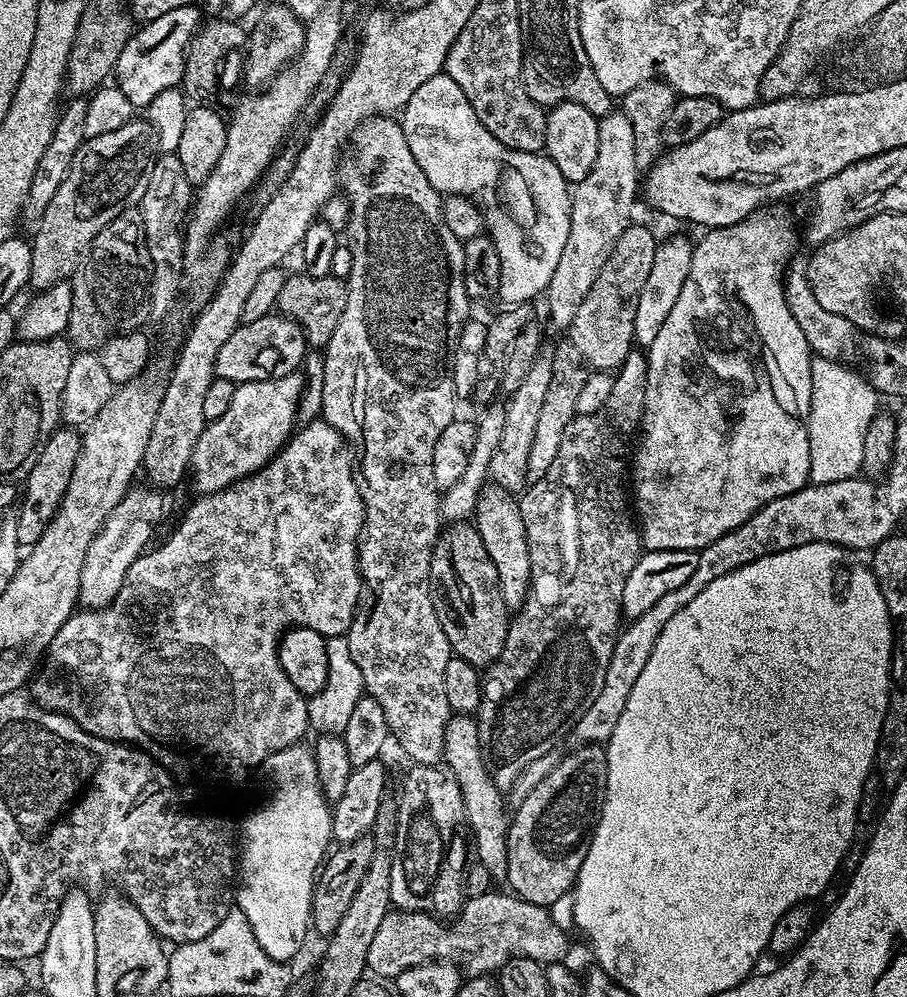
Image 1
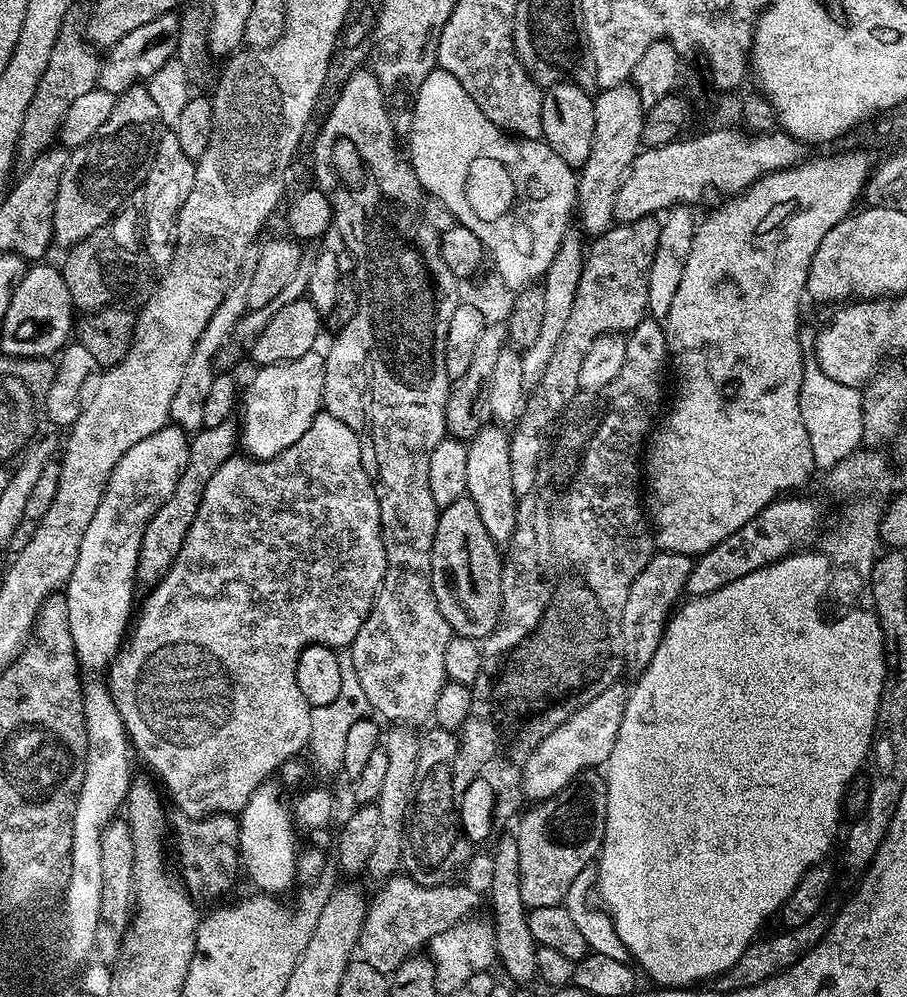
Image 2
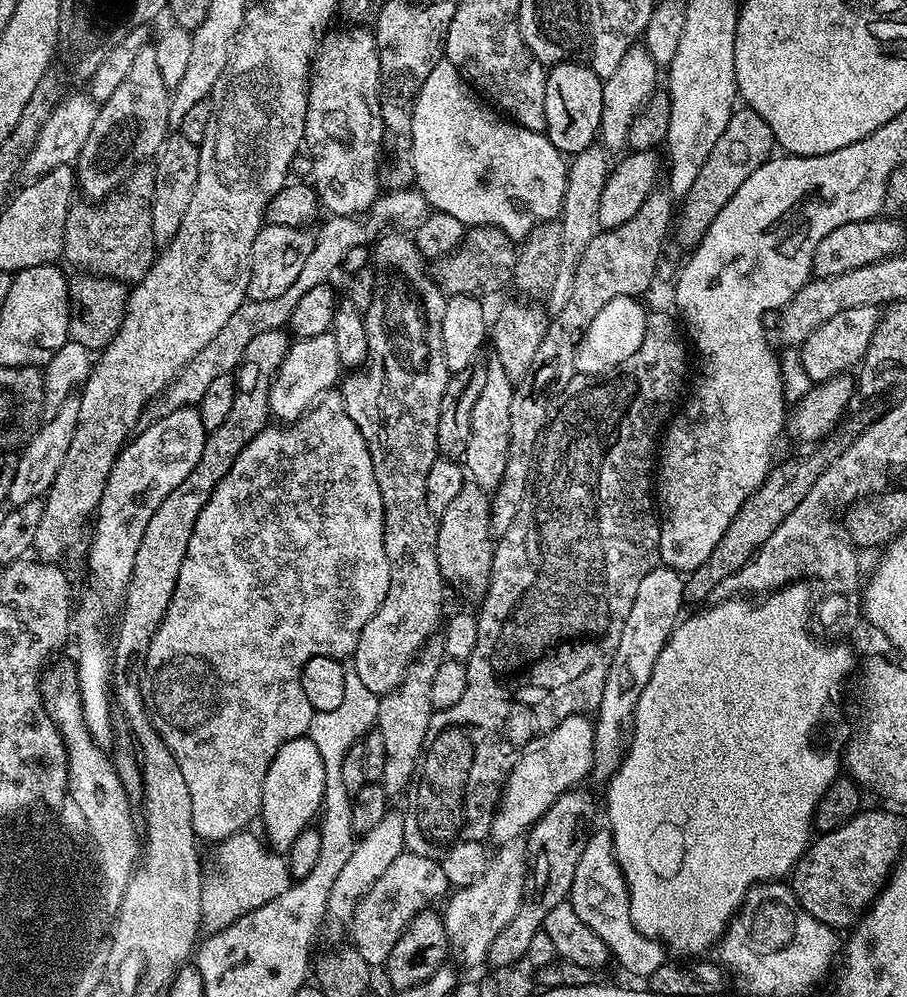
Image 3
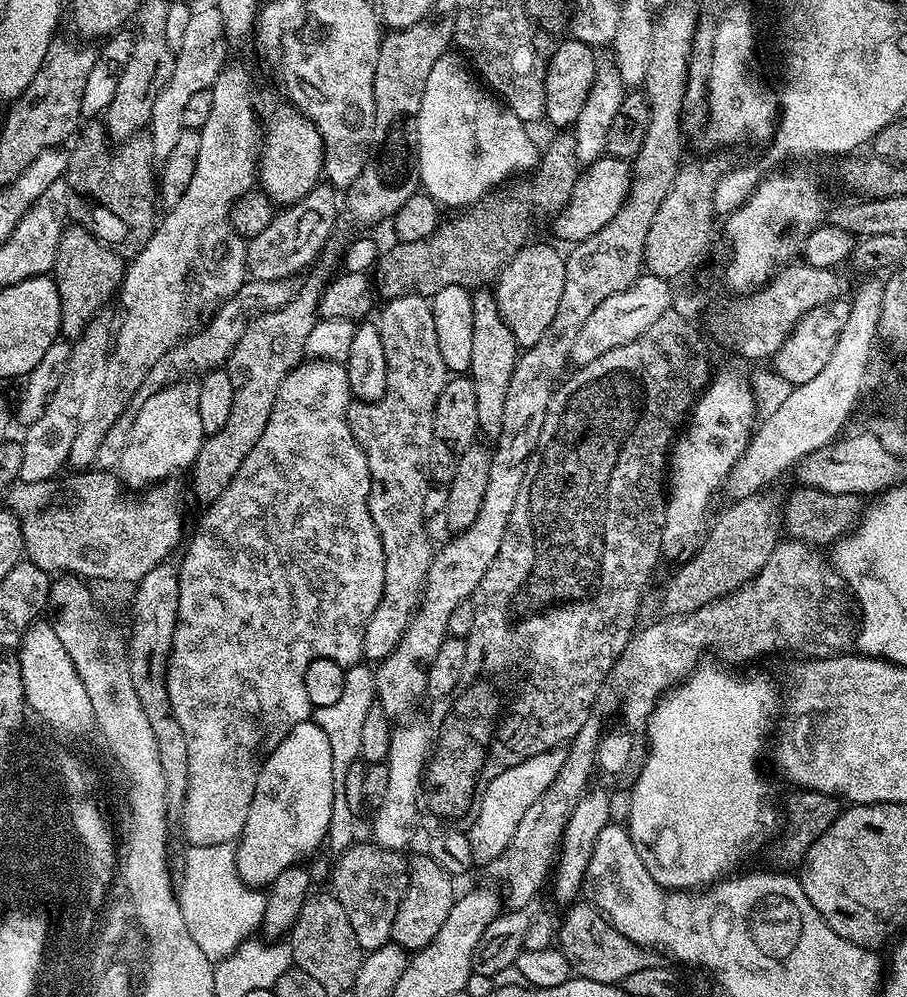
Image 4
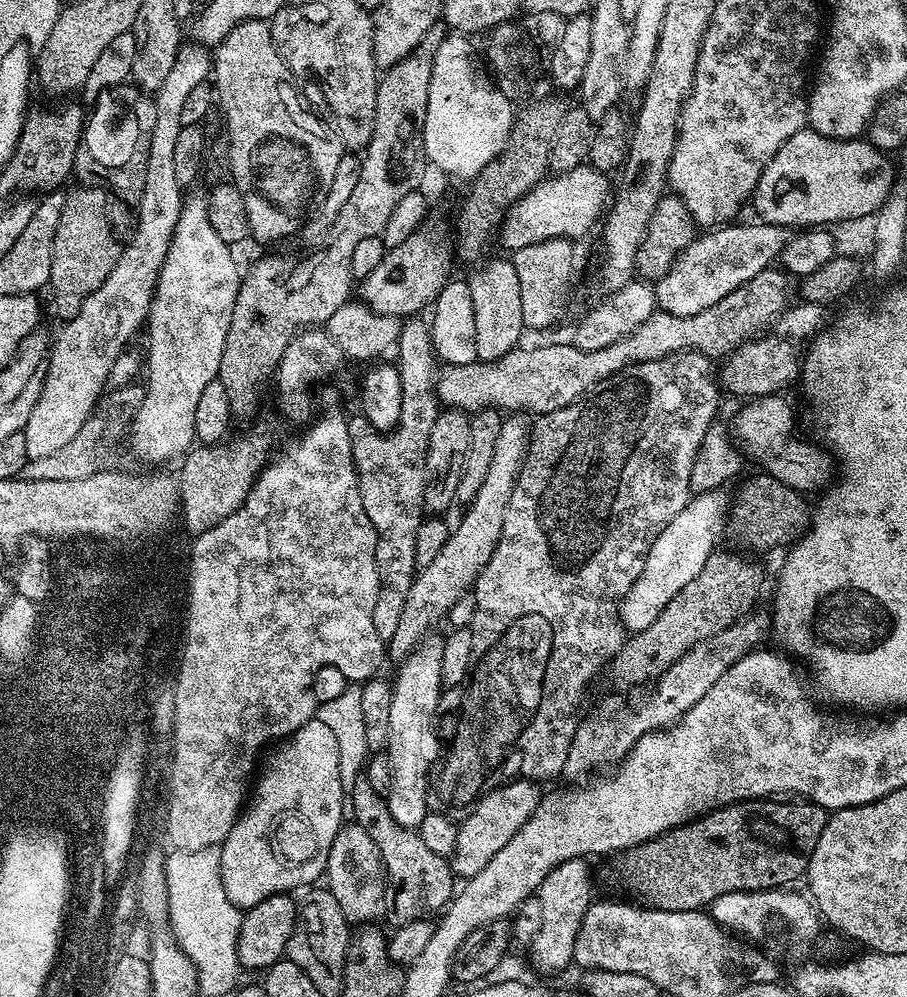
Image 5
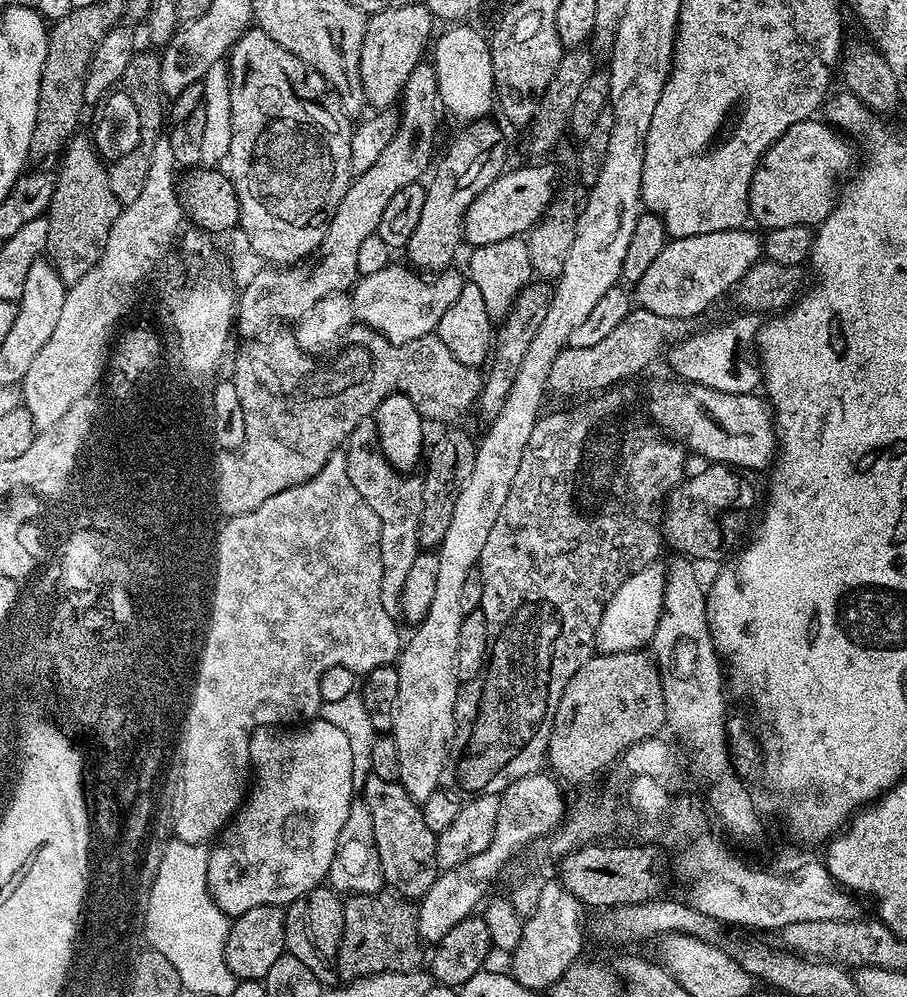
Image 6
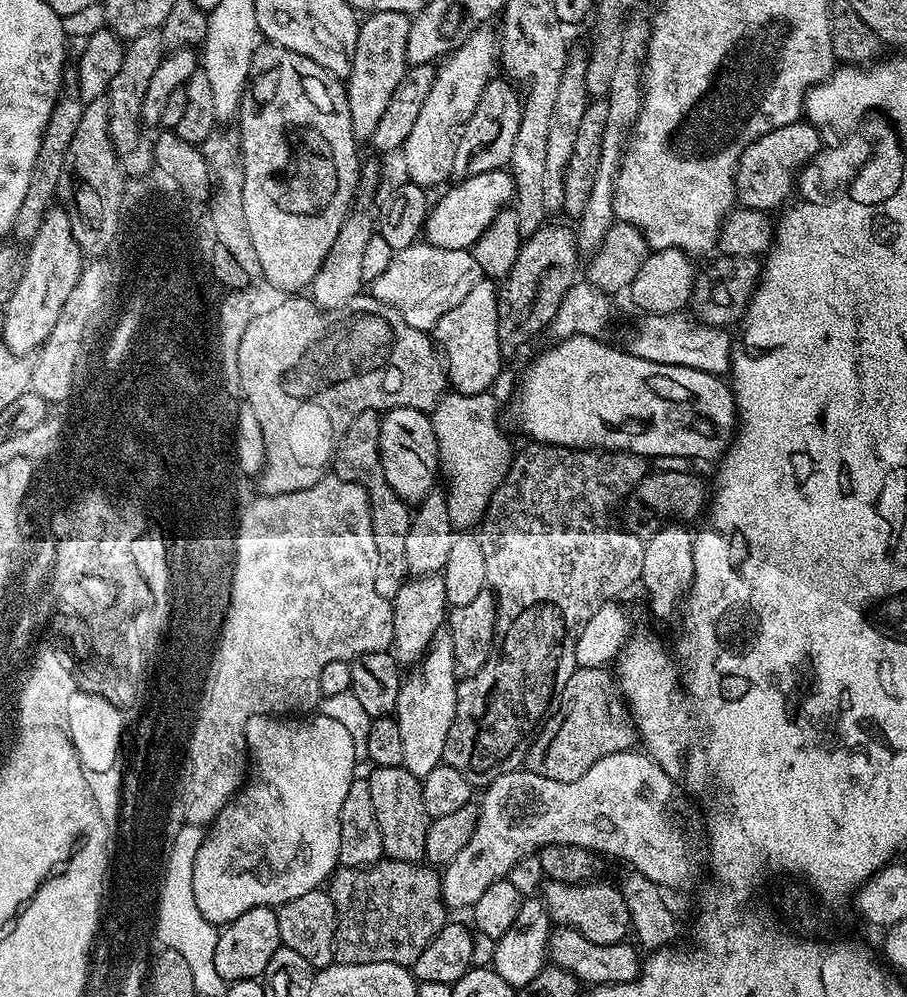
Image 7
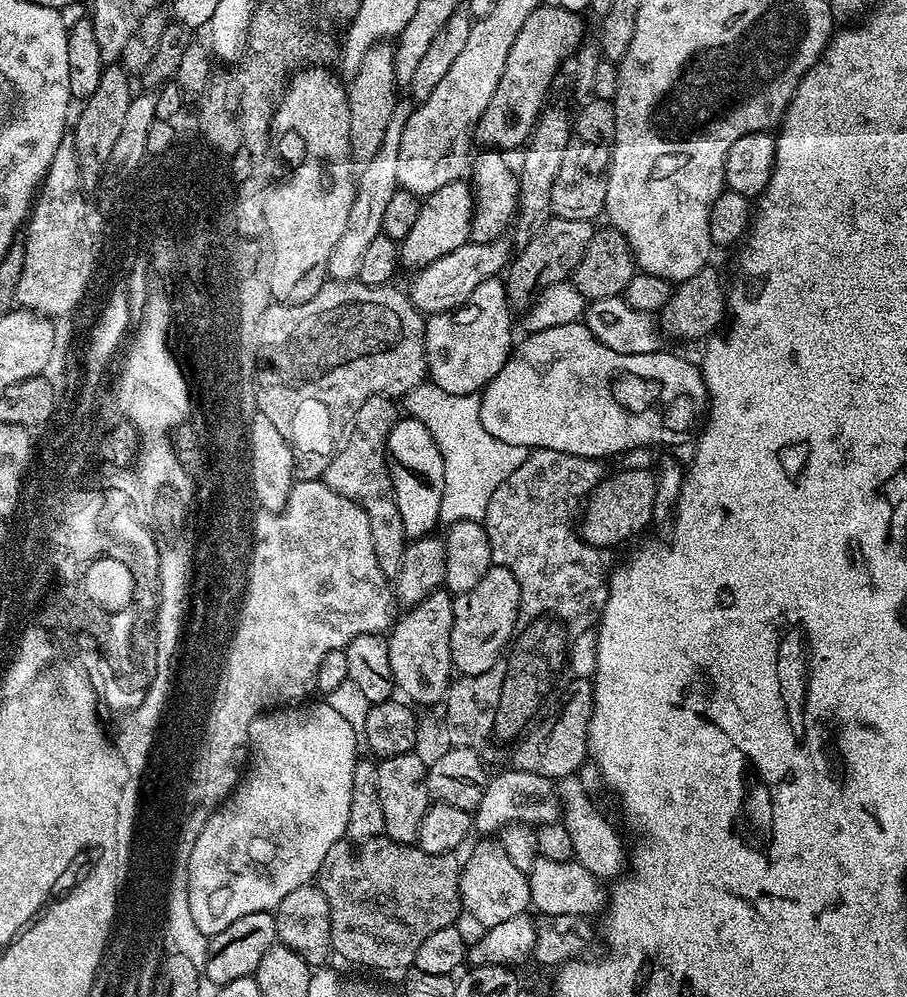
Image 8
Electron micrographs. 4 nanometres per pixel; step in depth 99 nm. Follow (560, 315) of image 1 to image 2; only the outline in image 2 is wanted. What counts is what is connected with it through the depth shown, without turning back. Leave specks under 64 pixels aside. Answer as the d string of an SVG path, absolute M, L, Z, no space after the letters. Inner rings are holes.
M631 83L619 84L603 89L594 99L594 142L590 146L590 158L579 169L576 186L578 205L578 224L595 238L613 227L614 200L620 183L628 173L637 152L641 151L642 126L644 125L645 106L640 101Z

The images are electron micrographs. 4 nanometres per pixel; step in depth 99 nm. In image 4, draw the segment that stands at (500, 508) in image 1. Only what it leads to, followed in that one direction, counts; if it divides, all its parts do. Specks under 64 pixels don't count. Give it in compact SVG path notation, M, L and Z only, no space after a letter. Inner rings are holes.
M480 290L473 295L474 351L470 354L467 375L474 386L474 398L478 406L478 426L489 438L499 436L502 430L502 406L506 406L506 390L510 390L510 378L518 359L518 345L510 328L503 320L495 295Z

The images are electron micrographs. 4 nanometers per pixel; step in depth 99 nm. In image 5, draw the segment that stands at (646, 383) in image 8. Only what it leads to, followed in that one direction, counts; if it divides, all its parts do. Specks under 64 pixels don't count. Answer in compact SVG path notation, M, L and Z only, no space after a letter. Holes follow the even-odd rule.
M783 395L775 396L758 396L749 399L740 408L740 413L736 416L736 434L734 440L742 449L745 457L757 460L761 464L763 471L769 476L778 478L778 482L782 482L786 486L790 486L796 492L811 494L811 492L824 490L833 483L834 477L838 472L838 464L831 452L819 443L811 444L808 440L798 440L792 434L792 408L784 401Z

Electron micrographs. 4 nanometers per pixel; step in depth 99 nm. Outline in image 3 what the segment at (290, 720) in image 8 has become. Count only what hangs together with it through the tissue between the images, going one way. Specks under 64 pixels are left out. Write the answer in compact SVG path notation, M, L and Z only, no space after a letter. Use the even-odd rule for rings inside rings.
M307 735L286 742L278 754L274 754L274 762L270 762L270 770L266 770L266 782L262 782L258 817L259 823L264 823L263 835L273 849L287 850L294 838L317 819L324 802L325 786L326 770L322 766L322 757L318 754L318 746L314 746Z

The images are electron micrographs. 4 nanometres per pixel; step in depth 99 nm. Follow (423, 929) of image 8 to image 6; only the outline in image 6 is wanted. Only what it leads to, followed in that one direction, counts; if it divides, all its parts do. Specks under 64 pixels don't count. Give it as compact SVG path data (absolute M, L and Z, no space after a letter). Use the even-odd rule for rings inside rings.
M349 895L343 901L344 921L336 963L341 981L358 980L379 972L406 972L421 967L420 959L423 956L425 959L426 952L420 949L422 941L420 931L416 928L416 912L408 909L409 905L401 902L395 895L384 895Z

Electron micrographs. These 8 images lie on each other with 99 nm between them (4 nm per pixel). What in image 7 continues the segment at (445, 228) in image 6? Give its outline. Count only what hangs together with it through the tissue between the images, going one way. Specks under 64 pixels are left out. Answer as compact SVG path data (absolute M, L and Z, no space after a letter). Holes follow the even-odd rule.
M503 79L489 80L482 98L478 98L478 106L474 106L474 114L470 122L466 122L462 130L458 142L458 154L454 154L452 167L452 176L457 181L470 178L474 174L486 174L495 168L504 168L511 161L514 138L518 138L518 130L524 113L522 96L517 85L511 79Z

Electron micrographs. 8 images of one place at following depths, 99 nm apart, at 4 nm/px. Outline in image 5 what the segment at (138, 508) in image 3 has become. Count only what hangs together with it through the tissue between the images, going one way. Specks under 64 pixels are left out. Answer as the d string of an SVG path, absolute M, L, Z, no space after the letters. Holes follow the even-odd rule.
M185 203L178 218L177 226L173 231L172 241L168 246L168 253L164 259L164 268L160 271L160 276L156 279L156 290L152 293L152 305L148 311L146 321L146 333L148 332L148 360L146 356L146 372L148 368L148 380L144 389L142 406L136 412L136 417L132 420L130 429L130 441L132 440L132 452L140 460L145 460L145 465L155 466L165 460L183 456L185 452L193 447L196 437L196 411L198 410L198 398L202 398L202 390L206 390L209 383L217 379L220 374L220 363L222 362L222 350L226 346L226 330L230 330L230 318L234 314L234 302L238 298L240 281L242 279L242 268L236 265L236 260L232 257L233 249L214 232L214 227L210 224L208 209L203 203Z

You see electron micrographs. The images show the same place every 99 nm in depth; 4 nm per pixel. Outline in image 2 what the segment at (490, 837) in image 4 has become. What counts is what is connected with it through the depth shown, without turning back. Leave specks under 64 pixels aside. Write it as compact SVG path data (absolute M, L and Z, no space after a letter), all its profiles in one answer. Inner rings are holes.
M617 682L612 687L602 690L598 698L579 708L566 722L562 722L562 726L558 726L554 734L538 742L530 758L526 758L526 766L520 779L523 795L527 799L529 796L529 801L549 800L581 772L607 765L610 750L614 750L614 738L618 738L618 726L622 726L626 699L626 688L622 685L623 683Z

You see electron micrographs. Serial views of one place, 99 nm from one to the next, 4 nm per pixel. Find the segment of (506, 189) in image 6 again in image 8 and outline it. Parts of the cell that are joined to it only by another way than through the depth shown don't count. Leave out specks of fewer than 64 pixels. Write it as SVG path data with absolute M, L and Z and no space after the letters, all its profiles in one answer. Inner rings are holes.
M461 178L454 182L446 182L439 190L434 190L429 196L423 197L418 210L418 218L406 234L404 240L399 241L400 262L406 269L419 270L458 250L458 246L469 243L472 235L472 206L474 192L467 179Z

